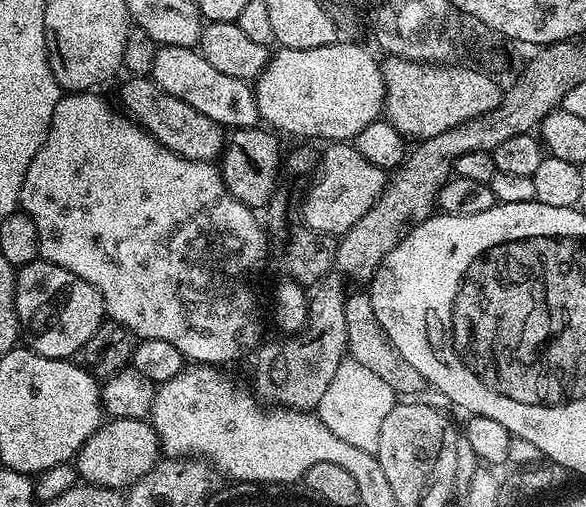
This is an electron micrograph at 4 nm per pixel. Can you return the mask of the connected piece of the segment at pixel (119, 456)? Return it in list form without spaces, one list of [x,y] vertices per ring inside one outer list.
[[[110,418],[103,421],[76,455],[78,477],[91,486],[103,486],[109,490],[125,491],[140,476],[152,472],[160,460],[158,434],[144,418]]]

